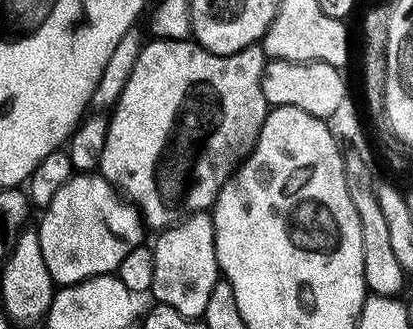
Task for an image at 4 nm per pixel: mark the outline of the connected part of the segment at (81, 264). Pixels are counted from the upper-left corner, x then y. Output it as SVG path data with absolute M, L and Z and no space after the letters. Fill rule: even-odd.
M101 174L71 176L67 184L56 190L56 198L52 198L52 202L41 216L42 221L36 225L40 254L44 254L44 266L48 266L48 274L52 274L54 283L58 286L79 284L81 280L91 280L93 276L117 273L120 262L124 262L128 253L143 243L144 220L139 209L123 199L119 189Z

